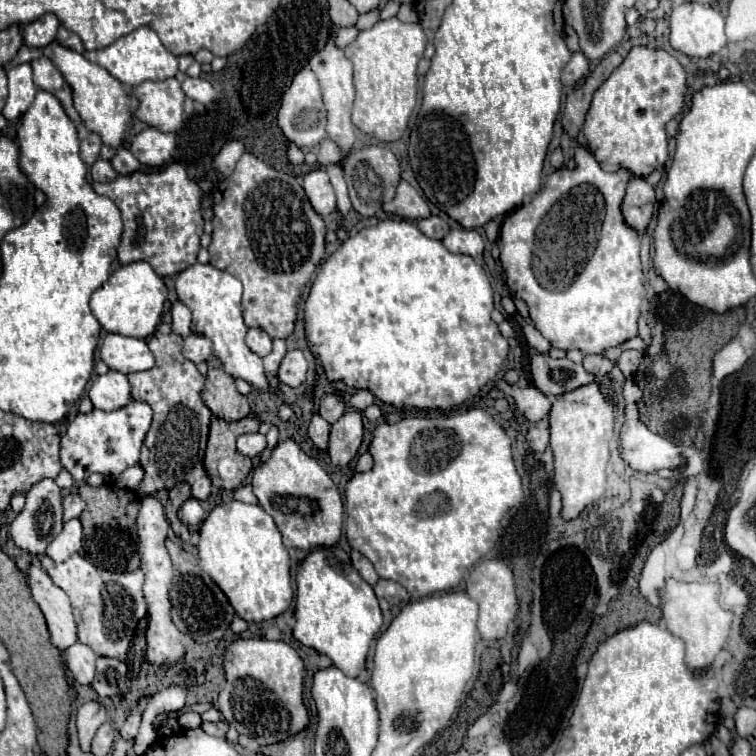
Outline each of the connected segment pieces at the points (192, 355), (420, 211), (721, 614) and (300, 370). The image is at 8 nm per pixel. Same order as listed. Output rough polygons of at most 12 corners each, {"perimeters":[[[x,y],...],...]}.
{"perimeters":[[[191,333],[183,355],[193,363],[211,357],[211,339]],[[407,181],[383,205],[387,215],[419,221],[431,215],[425,199]],[[717,583],[663,587],[663,621],[685,641],[685,663],[707,671],[733,613]],[[289,351],[279,367],[279,381],[299,387],[307,377],[301,351]]]}

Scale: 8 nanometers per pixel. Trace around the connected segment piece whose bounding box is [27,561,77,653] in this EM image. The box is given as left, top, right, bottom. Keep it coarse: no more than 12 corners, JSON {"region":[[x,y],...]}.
{"region":[[37,561],[31,595],[47,619],[51,643],[63,653],[77,643],[69,597]]}

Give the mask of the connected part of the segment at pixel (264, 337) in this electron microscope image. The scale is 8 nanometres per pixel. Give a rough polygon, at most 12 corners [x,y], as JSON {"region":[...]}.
{"region":[[249,329],[247,347],[259,357],[271,353],[271,337]]}

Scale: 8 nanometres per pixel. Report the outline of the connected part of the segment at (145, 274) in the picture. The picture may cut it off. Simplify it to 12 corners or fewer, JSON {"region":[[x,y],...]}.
{"region":[[149,263],[121,265],[91,295],[105,331],[145,339],[167,287]]}

